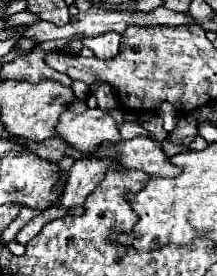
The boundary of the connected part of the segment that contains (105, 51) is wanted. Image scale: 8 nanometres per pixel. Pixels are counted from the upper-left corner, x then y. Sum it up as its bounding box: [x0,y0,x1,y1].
[82,32,120,60]

